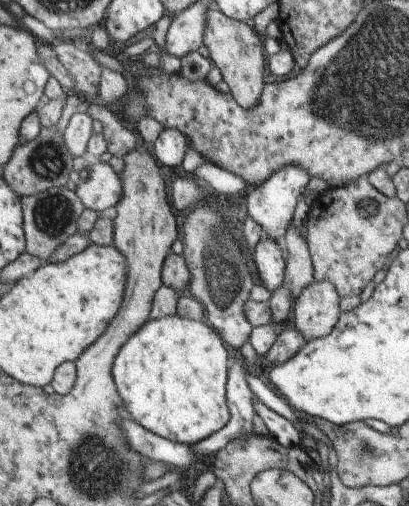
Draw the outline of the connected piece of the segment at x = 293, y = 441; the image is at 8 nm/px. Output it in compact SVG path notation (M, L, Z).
M257 397L256 399L257 401L254 404L255 411L263 419L271 436L284 448L298 447L298 440L300 440L300 429L298 426L286 420L280 414L270 410Z

